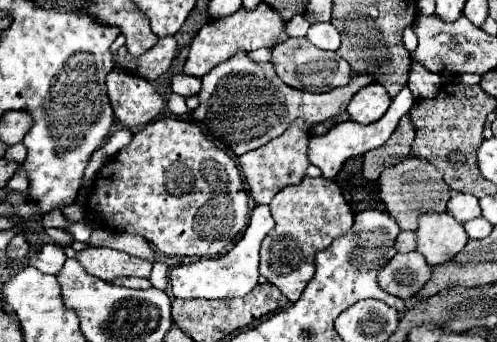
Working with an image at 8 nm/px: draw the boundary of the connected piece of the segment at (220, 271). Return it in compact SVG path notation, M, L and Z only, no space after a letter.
M256 206L250 216L250 224L242 236L242 240L222 256L216 258L200 258L190 264L180 264L170 270L170 284L174 298L234 298L248 294L258 284L258 250L264 236L274 228L274 220L270 216L268 206Z

